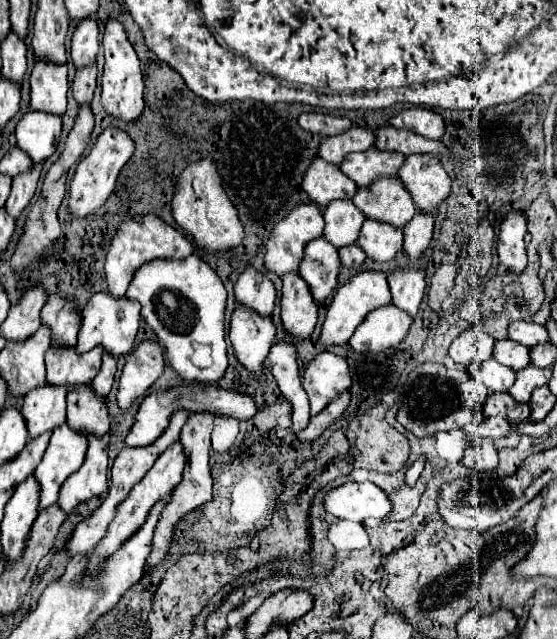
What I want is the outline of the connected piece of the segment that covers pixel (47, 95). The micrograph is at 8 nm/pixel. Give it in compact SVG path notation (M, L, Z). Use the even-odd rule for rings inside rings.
M35 56L35 66L29 78L31 84L31 108L65 114L67 106L67 64L55 64L51 60Z

